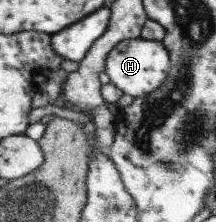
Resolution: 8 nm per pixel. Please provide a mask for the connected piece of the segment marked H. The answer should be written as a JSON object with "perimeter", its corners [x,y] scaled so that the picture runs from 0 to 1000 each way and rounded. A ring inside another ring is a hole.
{"perimeter":[[[657,167],[546,194],[509,230],[486,297],[519,374],[574,423],[630,446],[671,441],[736,405],[796,315],[787,225],[769,216],[769,203],[750,185],[699,185]]]}

